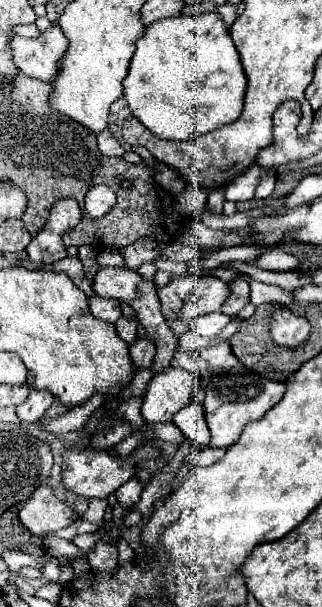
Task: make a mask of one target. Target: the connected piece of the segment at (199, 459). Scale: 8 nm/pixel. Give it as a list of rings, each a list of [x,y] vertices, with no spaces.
[[[208,446],[208,448],[200,450],[200,452],[192,452],[188,456],[188,462],[196,464],[196,466],[212,466],[214,462],[218,462],[224,456],[224,452],[226,452],[224,448],[212,448],[212,446]]]

